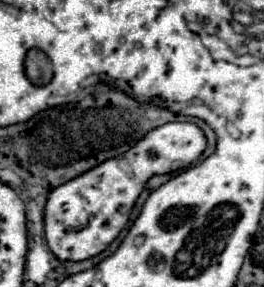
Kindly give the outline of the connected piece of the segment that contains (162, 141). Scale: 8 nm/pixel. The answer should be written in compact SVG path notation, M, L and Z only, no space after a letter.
M169 122L169 124L163 124L155 130L151 130L147 136L143 136L125 154L109 158L103 164L99 164L99 166L83 172L81 176L57 186L55 190L51 190L51 194L47 198L47 206L45 206L45 240L51 248L51 252L59 260L73 260L73 262L85 260L85 258L91 258L91 256L97 256L99 252L103 252L119 236L119 232L127 224L129 214L131 214L141 190L145 188L147 180L155 174L167 174L167 172L187 168L189 164L193 164L203 154L205 146L207 146L205 136L195 124L191 124L191 122Z

